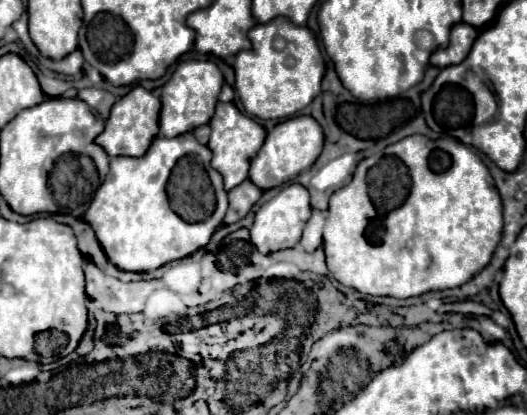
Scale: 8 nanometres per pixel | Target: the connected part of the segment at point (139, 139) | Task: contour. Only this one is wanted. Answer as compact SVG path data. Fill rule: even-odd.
M135 86L113 104L105 130L95 138L95 144L99 144L109 156L143 156L159 132L159 108L161 102L153 92L145 90L143 86Z

